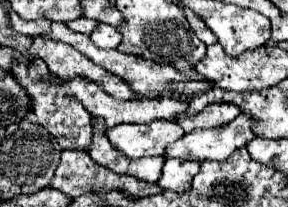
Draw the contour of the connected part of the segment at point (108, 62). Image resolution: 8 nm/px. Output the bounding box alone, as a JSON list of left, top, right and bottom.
[41,22,195,98]

